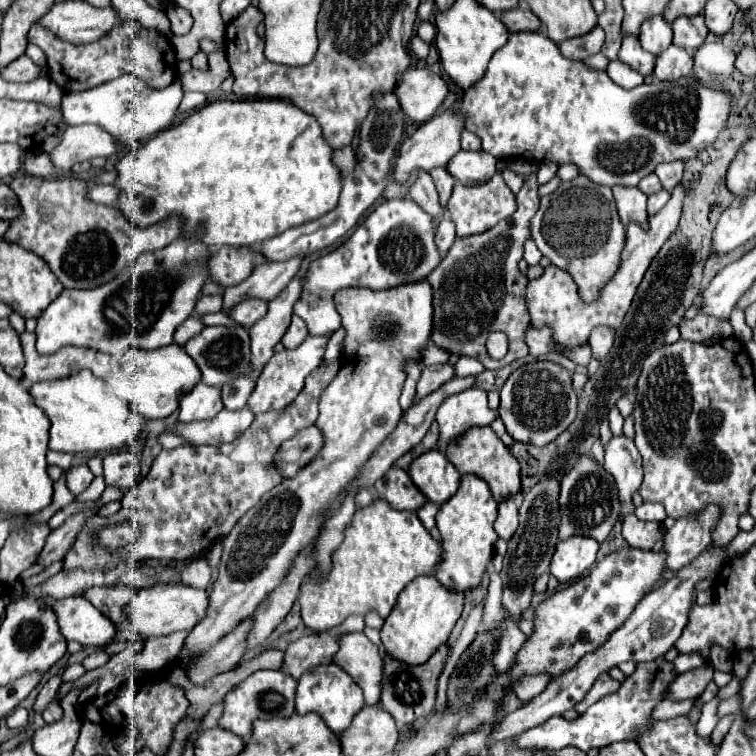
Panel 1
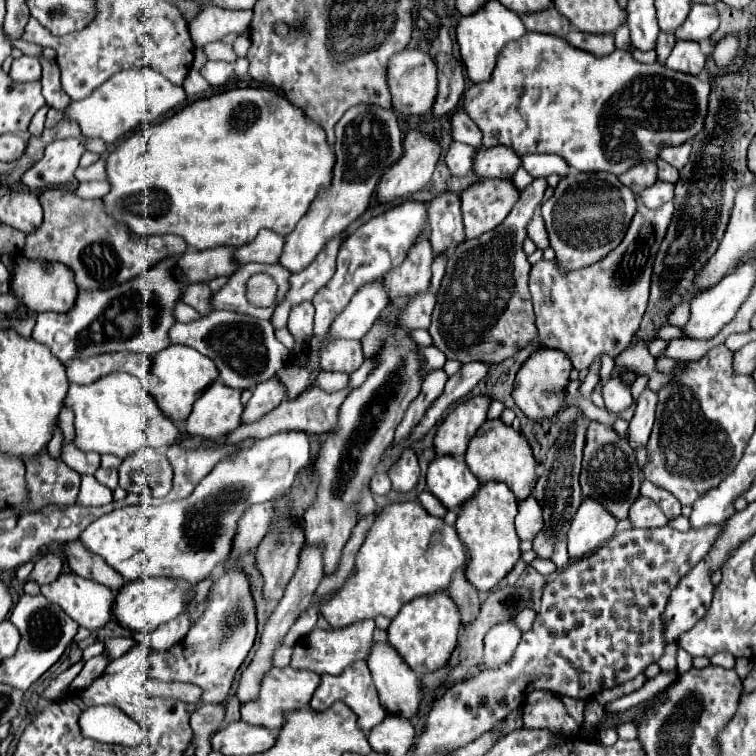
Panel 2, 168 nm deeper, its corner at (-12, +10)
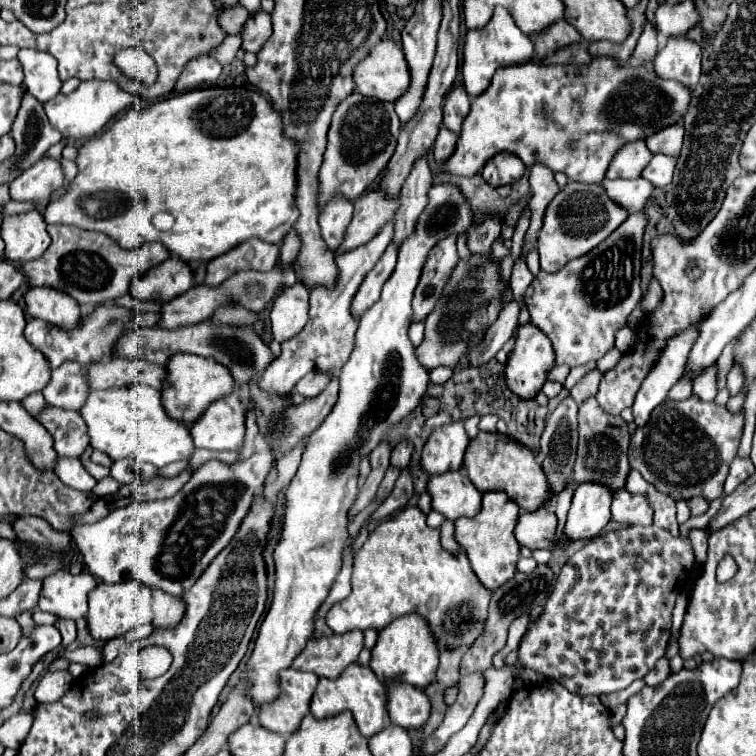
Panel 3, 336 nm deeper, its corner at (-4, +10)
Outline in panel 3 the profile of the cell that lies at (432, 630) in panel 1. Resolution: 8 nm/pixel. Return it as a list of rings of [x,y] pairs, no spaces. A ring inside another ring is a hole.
[[[410,613],[404,617],[398,617],[390,625],[378,631],[378,641],[372,649],[372,661],[370,667],[376,673],[380,681],[392,681],[392,679],[402,679],[408,681],[416,687],[426,687],[430,681],[436,679],[436,669],[438,669],[438,643],[436,635],[432,635],[432,629],[424,617]]]

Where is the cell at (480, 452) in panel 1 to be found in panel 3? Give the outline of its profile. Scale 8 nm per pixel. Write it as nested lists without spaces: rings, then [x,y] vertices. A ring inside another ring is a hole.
[[[480,431],[466,449],[464,469],[480,493],[504,491],[524,511],[538,509],[546,503],[548,481],[546,481],[540,465],[534,461],[534,453],[510,435],[500,435],[498,431],[492,431],[492,433]]]

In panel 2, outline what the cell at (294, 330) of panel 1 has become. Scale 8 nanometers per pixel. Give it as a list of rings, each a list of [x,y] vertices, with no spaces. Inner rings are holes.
[[[304,301],[292,309],[288,317],[288,331],[296,339],[296,343],[306,343],[312,337],[312,321],[314,321],[314,305]]]

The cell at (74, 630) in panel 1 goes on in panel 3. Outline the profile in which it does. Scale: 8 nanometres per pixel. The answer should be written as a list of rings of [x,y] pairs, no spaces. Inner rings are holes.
[[[62,569],[44,579],[38,609],[72,621],[84,619],[88,615],[88,593],[94,587],[96,579],[88,571],[74,575]]]

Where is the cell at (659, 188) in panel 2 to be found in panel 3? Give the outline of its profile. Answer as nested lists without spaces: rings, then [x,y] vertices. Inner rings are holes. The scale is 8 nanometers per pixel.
[[[644,177],[638,179],[620,179],[620,181],[602,181],[608,197],[612,197],[616,203],[624,205],[628,213],[642,211],[654,191],[652,183],[648,183]]]

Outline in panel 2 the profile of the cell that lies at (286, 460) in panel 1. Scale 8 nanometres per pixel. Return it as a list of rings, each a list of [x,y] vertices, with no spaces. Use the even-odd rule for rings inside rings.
[[[284,431],[276,433],[266,439],[254,441],[250,449],[242,449],[240,453],[234,453],[232,457],[224,457],[200,485],[192,491],[192,495],[186,497],[186,501],[172,501],[162,505],[130,505],[122,509],[114,509],[108,515],[102,515],[92,525],[84,529],[80,535],[82,543],[98,553],[114,571],[118,571],[126,581],[136,581],[144,577],[166,577],[166,579],[184,579],[192,585],[198,581],[204,581],[206,577],[218,573],[232,551],[232,541],[236,535],[238,519],[244,515],[244,511],[254,503],[264,503],[270,499],[276,499],[280,493],[288,491],[292,487],[292,481],[308,463],[310,445],[308,435],[304,431]]]

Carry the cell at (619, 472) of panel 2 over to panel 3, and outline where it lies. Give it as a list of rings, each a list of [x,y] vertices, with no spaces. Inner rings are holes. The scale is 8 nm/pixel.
[[[588,399],[580,405],[578,411],[578,431],[580,431],[580,443],[574,467],[576,483],[600,483],[606,485],[612,493],[624,489],[626,477],[632,467],[628,461],[630,435],[628,425],[622,421],[622,417],[612,417],[604,413],[594,399]]]

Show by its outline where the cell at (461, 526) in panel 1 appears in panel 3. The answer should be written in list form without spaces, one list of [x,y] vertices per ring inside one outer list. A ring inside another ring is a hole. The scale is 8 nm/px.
[[[492,491],[492,493],[484,493],[482,495],[482,509],[478,515],[474,517],[460,517],[454,521],[456,531],[454,537],[456,541],[462,545],[462,549],[466,551],[472,571],[478,577],[478,581],[494,591],[498,589],[504,581],[512,579],[512,575],[516,573],[516,563],[518,563],[518,551],[520,545],[514,537],[514,525],[516,525],[516,517],[518,517],[520,507],[502,491]]]

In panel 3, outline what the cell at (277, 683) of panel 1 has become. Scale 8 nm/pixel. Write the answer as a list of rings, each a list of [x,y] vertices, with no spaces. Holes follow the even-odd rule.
[[[284,669],[278,673],[280,695],[274,701],[262,705],[256,719],[268,731],[290,735],[298,729],[302,717],[310,709],[310,697],[318,685],[314,673],[304,673],[296,669]]]

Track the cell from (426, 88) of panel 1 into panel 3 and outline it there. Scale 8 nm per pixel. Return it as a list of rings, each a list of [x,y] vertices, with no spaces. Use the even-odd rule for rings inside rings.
[[[382,39],[354,69],[356,91],[378,101],[396,103],[410,89],[410,67],[402,47]]]

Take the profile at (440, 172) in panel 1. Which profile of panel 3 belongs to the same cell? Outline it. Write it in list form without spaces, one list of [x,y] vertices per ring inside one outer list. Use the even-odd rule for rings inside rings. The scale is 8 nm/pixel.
[[[440,127],[440,133],[434,141],[434,159],[438,163],[444,163],[448,157],[452,157],[452,153],[456,151],[456,141],[458,141],[456,133],[448,133],[444,127]]]

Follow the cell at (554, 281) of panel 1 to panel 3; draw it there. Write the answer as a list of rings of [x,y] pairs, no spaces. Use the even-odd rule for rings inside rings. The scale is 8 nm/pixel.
[[[642,211],[632,213],[620,225],[620,229],[616,229],[616,233],[612,233],[596,249],[592,249],[584,257],[578,257],[576,261],[570,261],[558,273],[540,271],[530,283],[530,287],[526,289],[524,301],[528,305],[532,325],[544,331],[546,337],[552,341],[556,351],[556,365],[578,367],[578,365],[584,365],[586,361],[598,361],[604,357],[608,349],[614,347],[614,339],[616,339],[614,335],[618,333],[618,329],[626,325],[628,315],[642,299],[640,267],[642,267],[642,237],[644,237],[646,225],[648,225],[646,213]]]

